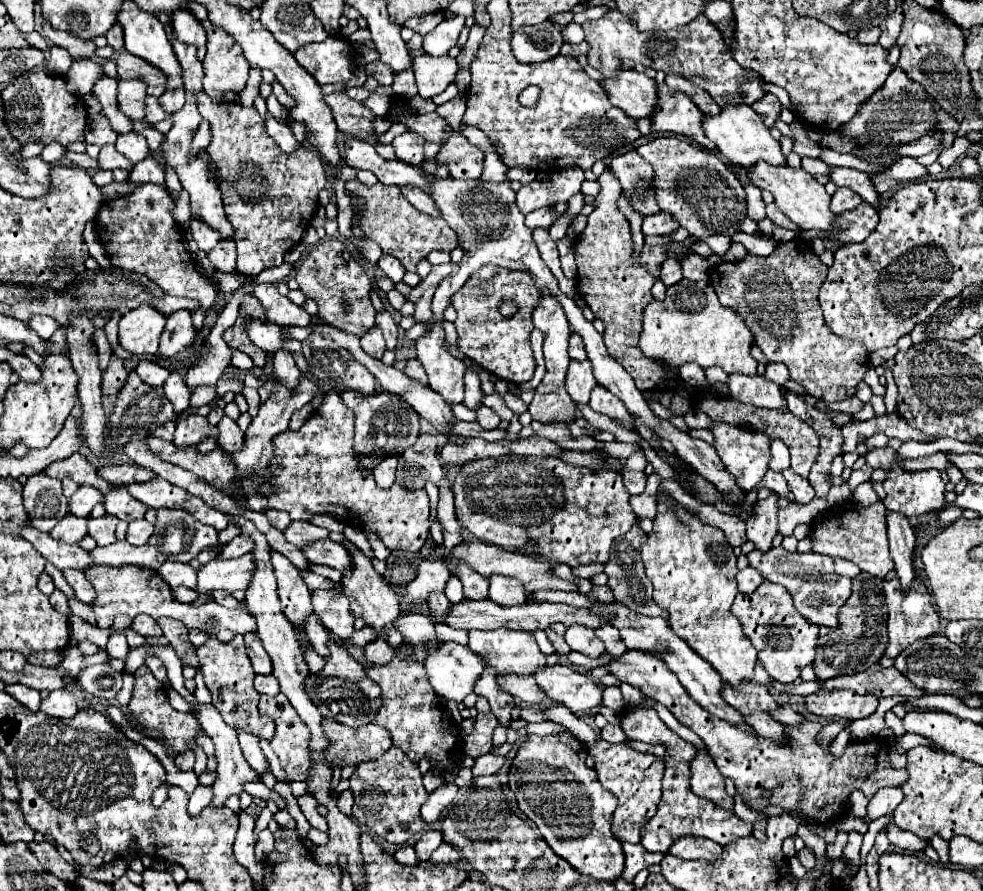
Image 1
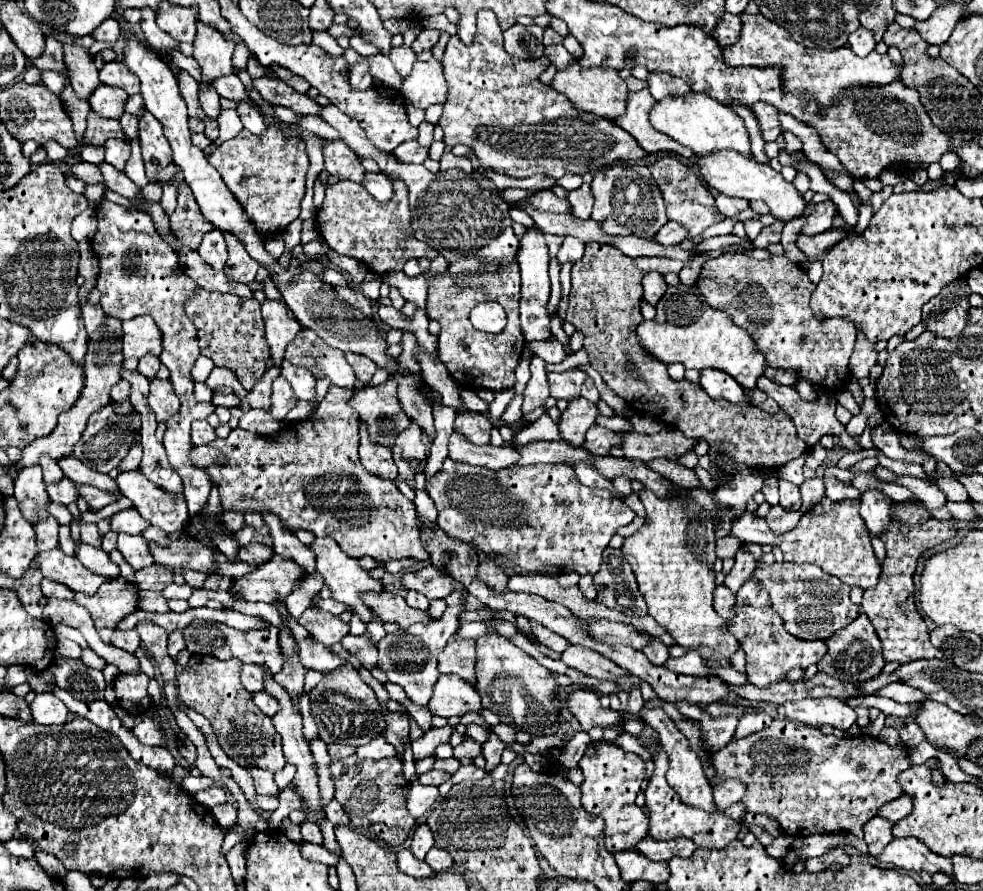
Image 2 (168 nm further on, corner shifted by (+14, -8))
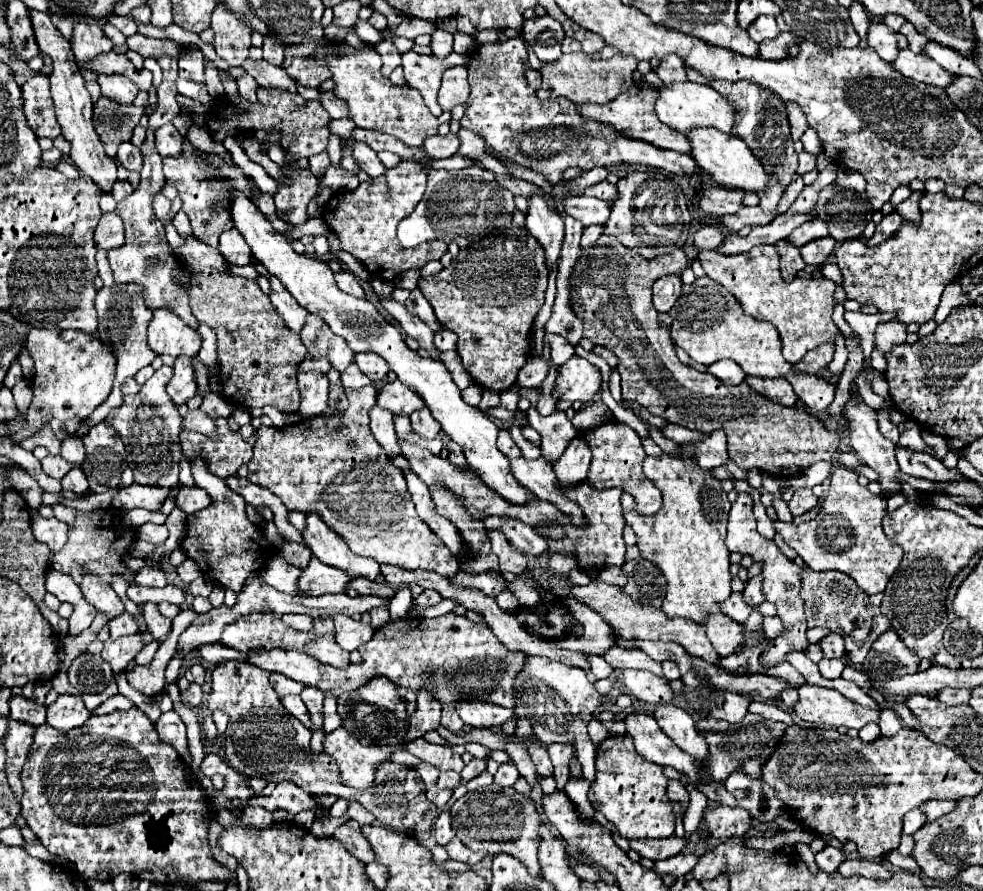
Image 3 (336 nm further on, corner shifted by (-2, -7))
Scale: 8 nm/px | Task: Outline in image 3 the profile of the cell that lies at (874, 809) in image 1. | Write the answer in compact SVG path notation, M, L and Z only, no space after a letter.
M928 801L928 803L920 805L920 811L924 811L928 821L934 821L934 819L950 813L954 807L956 807L954 801Z

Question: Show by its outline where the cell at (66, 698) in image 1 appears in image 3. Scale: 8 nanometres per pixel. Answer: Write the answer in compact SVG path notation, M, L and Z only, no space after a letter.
M58 695L48 707L48 723L58 731L70 731L80 727L90 717L90 711L78 695Z

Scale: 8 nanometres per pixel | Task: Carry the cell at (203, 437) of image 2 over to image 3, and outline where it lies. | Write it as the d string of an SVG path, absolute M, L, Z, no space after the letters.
M198 409L188 411L184 415L184 427L190 431L196 431L196 433L202 433L202 435L214 435L216 433L216 423L206 413L200 413Z

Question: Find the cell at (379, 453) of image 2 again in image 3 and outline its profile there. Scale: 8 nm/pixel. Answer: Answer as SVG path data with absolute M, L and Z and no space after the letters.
M372 407L370 411L370 429L374 439L384 447L386 455L400 455L400 443L394 433L394 415L388 409Z

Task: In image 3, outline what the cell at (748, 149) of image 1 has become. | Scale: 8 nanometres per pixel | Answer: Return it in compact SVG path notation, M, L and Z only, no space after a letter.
M674 83L670 87L660 87L660 97L656 101L656 115L658 119L672 127L674 131L680 131L682 135L688 135L688 131L696 127L714 127L722 133L732 135L734 133L734 111L732 105L710 85L696 85L696 83Z

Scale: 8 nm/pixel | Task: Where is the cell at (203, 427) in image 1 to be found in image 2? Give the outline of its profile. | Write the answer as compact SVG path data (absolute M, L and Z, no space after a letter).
M160 378L150 380L148 404L150 404L150 408L154 410L154 414L160 422L168 422L168 418L174 416L180 408L178 398L174 396L172 382L170 380L160 380Z

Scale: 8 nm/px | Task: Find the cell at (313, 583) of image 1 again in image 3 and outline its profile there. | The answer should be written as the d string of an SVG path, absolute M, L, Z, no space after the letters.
M382 607L382 609L372 609L372 611L370 611L370 617L372 617L372 627L374 627L374 629L382 627L382 625L388 623L388 619L390 619L386 607Z

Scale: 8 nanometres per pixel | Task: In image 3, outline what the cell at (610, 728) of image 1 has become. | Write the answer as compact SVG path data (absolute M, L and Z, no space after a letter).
M670 779L666 791L666 797L670 801L678 801L682 805L682 815L686 811L686 803L688 803L688 791L680 785L680 781Z

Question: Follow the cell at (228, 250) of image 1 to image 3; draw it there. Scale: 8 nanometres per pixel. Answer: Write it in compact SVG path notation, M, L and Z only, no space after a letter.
M234 229L224 231L220 235L218 249L224 255L224 259L232 265L248 265L250 259L252 259L252 253L248 251L248 245L246 245L244 237Z

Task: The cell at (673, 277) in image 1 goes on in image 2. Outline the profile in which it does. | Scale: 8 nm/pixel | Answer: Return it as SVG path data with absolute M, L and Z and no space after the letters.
M648 272L642 280L642 288L644 288L644 300L652 306L658 304L658 300L664 296L666 292L666 282L664 282L664 276L658 274L658 272Z

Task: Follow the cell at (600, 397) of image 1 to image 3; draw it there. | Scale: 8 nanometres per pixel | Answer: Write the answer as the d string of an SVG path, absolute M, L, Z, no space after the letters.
M578 433L554 463L554 473L564 485L574 485L586 481L586 473L590 467L592 451L588 451L588 443L584 443L584 433Z

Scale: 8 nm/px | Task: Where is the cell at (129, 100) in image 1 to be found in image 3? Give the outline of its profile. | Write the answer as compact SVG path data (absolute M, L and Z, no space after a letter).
M100 75L98 77L102 95L112 99L114 103L132 103L138 95L138 87L122 75Z

